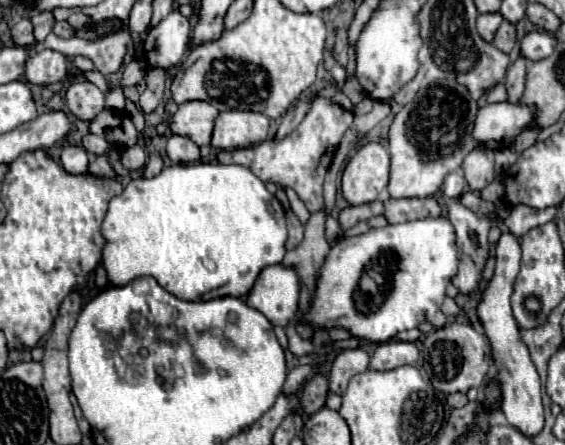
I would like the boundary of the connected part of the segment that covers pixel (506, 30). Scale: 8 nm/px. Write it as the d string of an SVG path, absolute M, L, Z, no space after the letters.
M503 22L503 24L499 26L499 30L497 30L497 34L495 34L493 46L499 48L501 52L511 52L513 44L515 44L515 28L513 28L513 24Z

